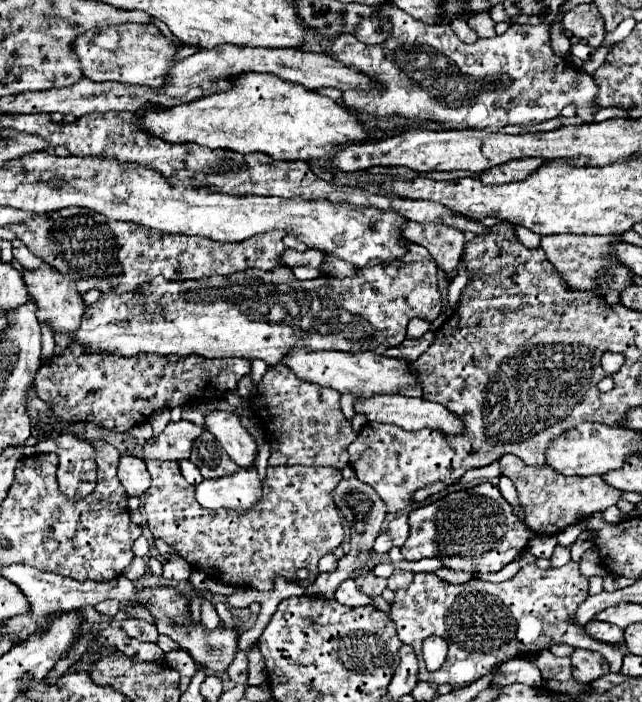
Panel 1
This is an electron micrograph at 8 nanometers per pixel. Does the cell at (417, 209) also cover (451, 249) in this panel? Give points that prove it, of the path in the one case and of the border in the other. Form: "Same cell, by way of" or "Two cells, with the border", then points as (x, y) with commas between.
Two cells, with the border (409, 221), (419, 223), (439, 222), (443, 223), (443, 225), (446, 226), (456, 227), (460, 232), (464, 233)

